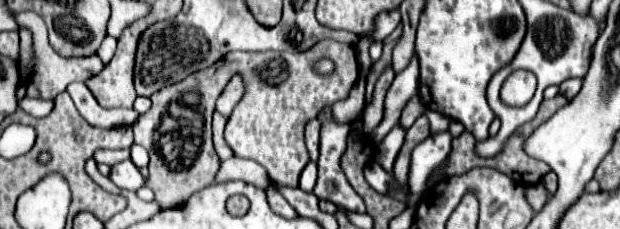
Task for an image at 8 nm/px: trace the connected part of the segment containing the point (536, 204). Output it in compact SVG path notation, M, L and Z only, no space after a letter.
M542 183L530 185L526 190L526 199L528 199L528 203L530 203L530 206L536 213L546 204L548 197L549 192Z

